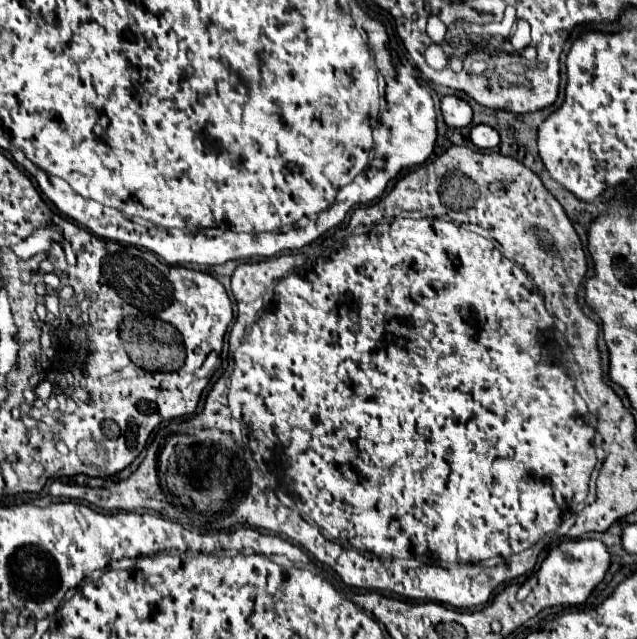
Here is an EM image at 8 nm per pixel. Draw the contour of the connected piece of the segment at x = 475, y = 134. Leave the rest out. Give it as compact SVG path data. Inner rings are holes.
M476 125L470 131L470 141L478 147L478 149L494 149L500 143L498 131L490 125Z

